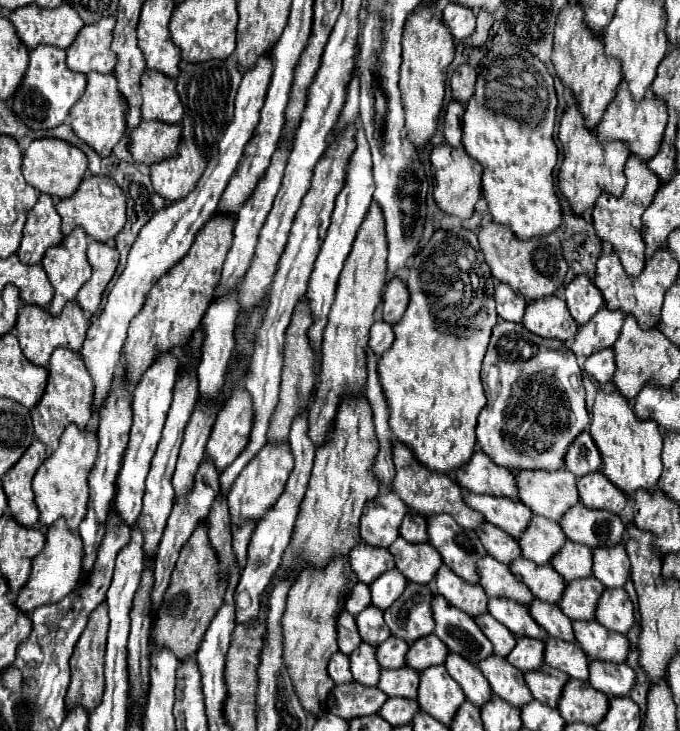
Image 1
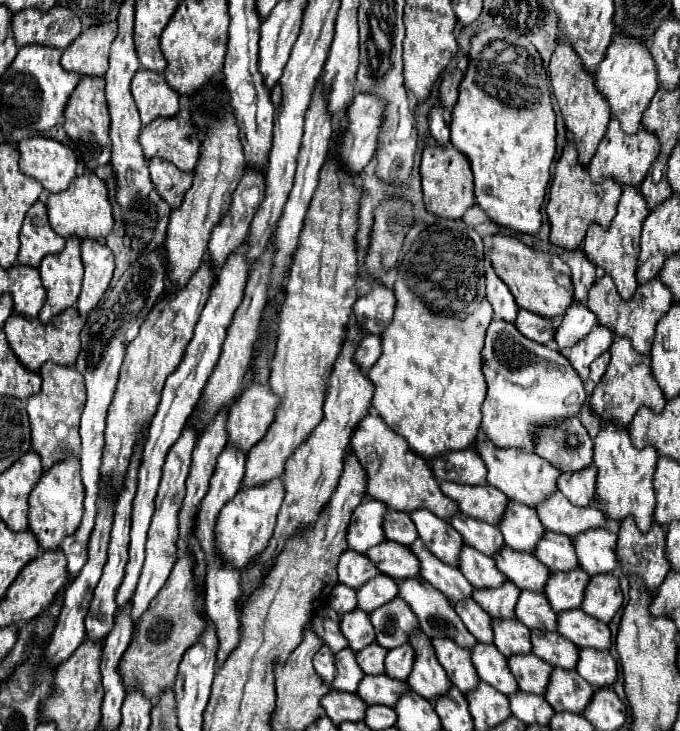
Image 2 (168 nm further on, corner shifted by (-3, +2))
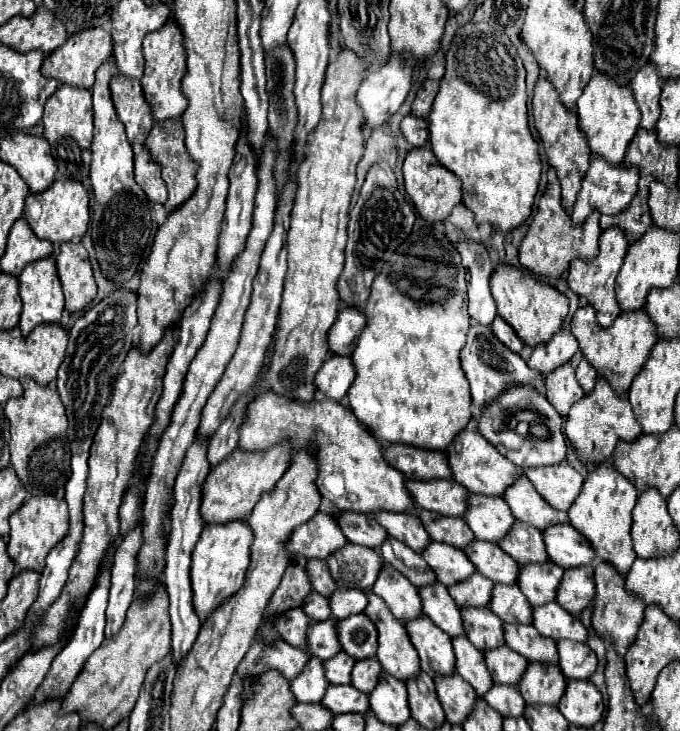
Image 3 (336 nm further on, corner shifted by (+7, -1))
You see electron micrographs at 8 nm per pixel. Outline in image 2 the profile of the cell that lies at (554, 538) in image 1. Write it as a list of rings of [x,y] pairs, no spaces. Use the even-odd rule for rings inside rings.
[[[510,501],[498,529],[504,537],[504,543],[516,551],[532,553],[534,545],[544,533],[544,525],[538,521],[538,515],[532,507]]]

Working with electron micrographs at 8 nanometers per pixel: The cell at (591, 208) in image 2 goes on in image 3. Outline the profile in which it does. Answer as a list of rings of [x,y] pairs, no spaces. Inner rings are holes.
[[[558,182],[548,184],[544,196],[538,202],[538,212],[530,224],[528,236],[522,240],[520,264],[542,276],[562,276],[572,258],[576,258],[576,256],[580,256],[584,260],[594,258],[598,252],[598,236],[602,232],[600,216],[602,214],[598,210],[594,210],[592,216],[586,218],[586,222],[574,224],[570,218],[570,212],[562,206],[560,184]]]

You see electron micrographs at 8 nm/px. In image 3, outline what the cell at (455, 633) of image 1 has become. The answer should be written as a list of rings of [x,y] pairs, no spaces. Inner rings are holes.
[[[390,564],[382,568],[376,584],[372,586],[372,592],[378,594],[388,604],[390,612],[402,622],[424,616],[418,588],[406,576],[396,572],[396,568],[392,568]]]

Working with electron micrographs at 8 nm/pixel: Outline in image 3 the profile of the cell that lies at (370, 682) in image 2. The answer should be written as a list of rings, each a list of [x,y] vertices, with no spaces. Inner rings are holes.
[[[334,684],[328,688],[328,694],[324,694],[326,708],[330,708],[334,714],[346,714],[346,712],[360,712],[366,714],[370,708],[370,696],[352,684]]]

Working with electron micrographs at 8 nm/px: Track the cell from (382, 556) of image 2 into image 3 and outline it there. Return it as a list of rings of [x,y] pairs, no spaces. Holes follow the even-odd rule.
[[[346,544],[340,552],[334,552],[328,560],[330,572],[340,588],[370,590],[384,568],[384,558],[378,550],[358,544]]]

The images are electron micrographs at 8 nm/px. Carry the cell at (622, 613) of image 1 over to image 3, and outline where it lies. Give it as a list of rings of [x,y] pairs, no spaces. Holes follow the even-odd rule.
[[[586,564],[564,572],[564,580],[558,588],[556,602],[572,616],[580,616],[580,612],[594,602],[594,596],[596,596],[594,568]]]

